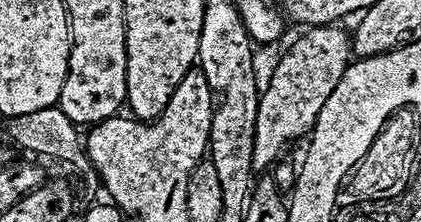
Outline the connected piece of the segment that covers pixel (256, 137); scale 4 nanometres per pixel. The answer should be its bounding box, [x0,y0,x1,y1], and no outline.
[251,24,353,172]

